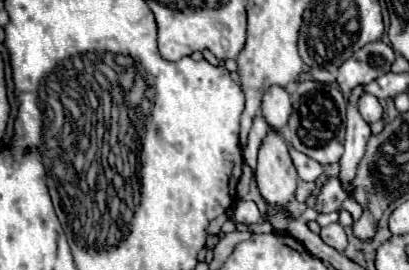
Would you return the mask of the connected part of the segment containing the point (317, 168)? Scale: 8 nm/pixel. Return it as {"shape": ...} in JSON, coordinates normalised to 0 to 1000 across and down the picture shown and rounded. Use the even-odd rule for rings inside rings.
{"shape":[[[711,548],[707,570],[711,570],[711,593],[716,593],[716,607],[721,607],[726,644],[731,644],[736,667],[746,667],[746,674],[770,674],[770,667],[790,644],[790,615],[775,607],[770,593],[760,593],[756,578],[726,563],[721,548]]]}

